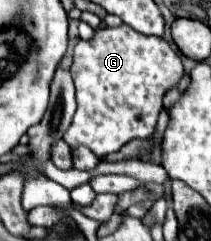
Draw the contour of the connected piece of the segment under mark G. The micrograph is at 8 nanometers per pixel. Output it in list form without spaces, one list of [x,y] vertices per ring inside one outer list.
[[[124,24],[96,30],[96,36],[88,42],[80,40],[74,48],[70,74],[76,84],[78,110],[64,142],[70,148],[86,146],[102,158],[118,152],[132,138],[154,134],[162,98],[182,80],[184,66],[178,52],[162,36],[146,36]]]

